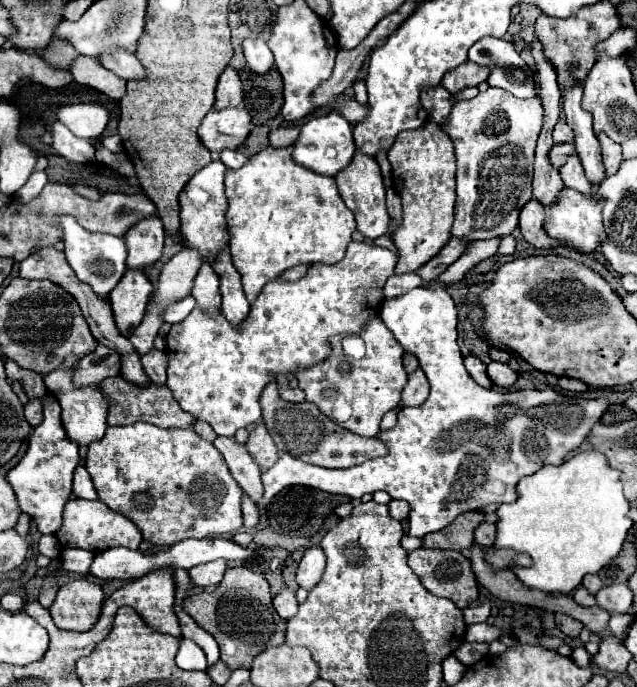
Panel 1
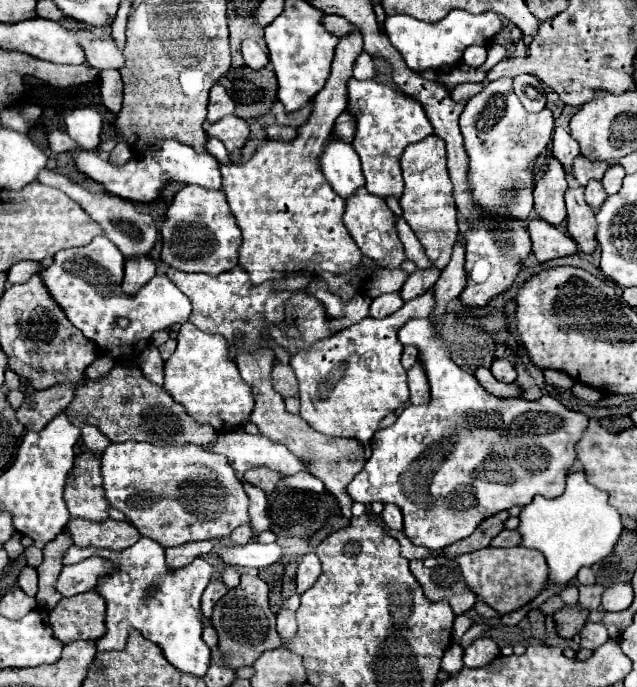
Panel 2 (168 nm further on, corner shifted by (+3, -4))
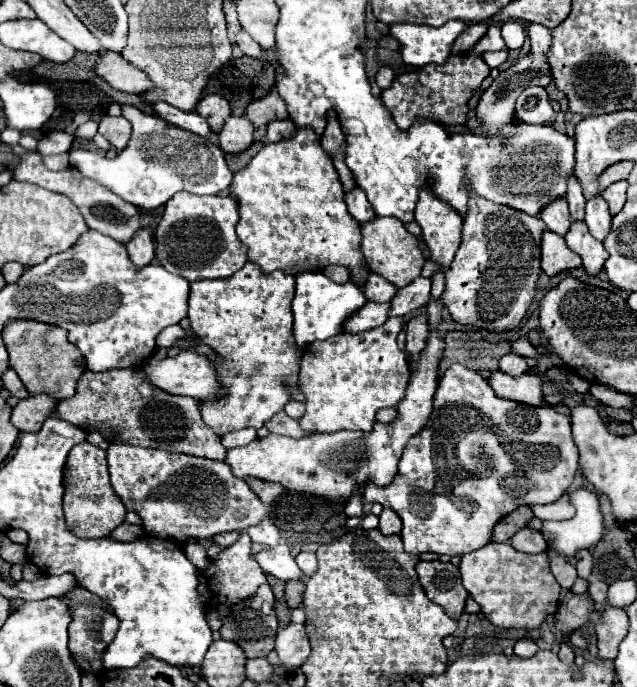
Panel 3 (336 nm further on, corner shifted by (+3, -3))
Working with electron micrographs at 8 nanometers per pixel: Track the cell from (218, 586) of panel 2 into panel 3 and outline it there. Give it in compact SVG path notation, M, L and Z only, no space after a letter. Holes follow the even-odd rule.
M194 539L186 541L186 543L182 545L182 551L184 551L184 555L186 555L198 569L208 567L208 555L206 555L206 549L204 549L200 543L196 543Z

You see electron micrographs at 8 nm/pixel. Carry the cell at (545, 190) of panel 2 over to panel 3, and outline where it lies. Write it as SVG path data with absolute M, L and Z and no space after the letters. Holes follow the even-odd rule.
M558 199L558 201L552 201L550 205L546 205L540 213L540 219L546 223L548 231L552 233L558 233L558 235L566 235L568 233L568 227L572 223L570 215L568 215L568 203L566 199Z

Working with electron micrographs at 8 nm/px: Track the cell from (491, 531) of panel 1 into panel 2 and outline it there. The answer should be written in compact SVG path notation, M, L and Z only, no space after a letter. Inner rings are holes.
M502 530L496 538L492 538L490 546L500 548L500 546L518 546L518 544L520 544L518 532L514 532L514 530Z

